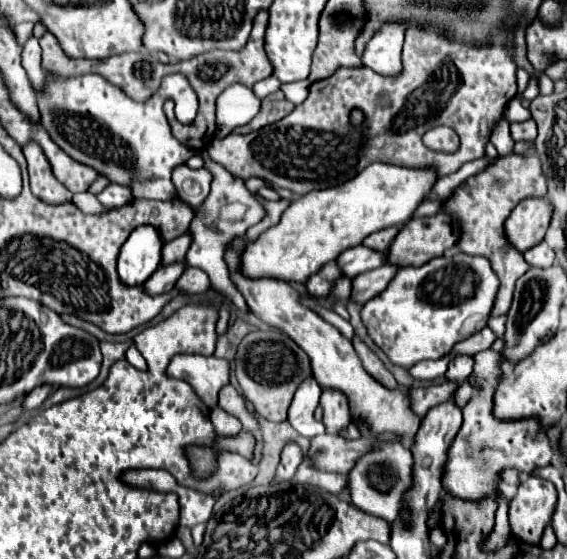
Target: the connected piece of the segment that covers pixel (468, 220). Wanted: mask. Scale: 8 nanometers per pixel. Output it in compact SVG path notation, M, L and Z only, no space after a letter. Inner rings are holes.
M507 155L499 157L495 163L491 163L483 173L469 177L463 185L459 185L453 191L453 197L445 205L447 213L453 213L461 225L461 239L457 241L459 249L469 255L483 255L491 261L495 273L499 275L501 287L497 301L493 305L491 315L505 315L511 307L511 297L515 289L515 281L527 273L529 265L523 261L523 255L509 245L503 233L503 221L509 217L511 209L525 197L543 197L547 193L547 177L543 177L543 169L539 165L537 155Z

